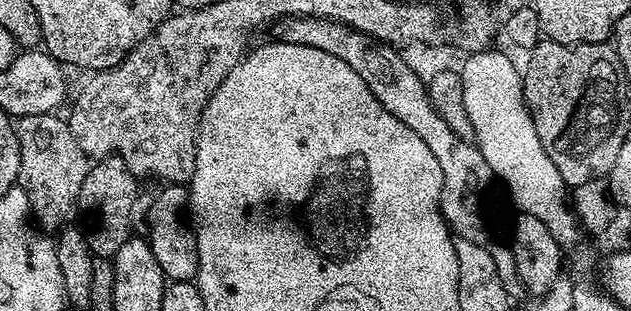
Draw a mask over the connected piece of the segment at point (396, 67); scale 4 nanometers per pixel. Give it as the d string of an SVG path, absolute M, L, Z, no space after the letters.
M287 16L277 26L277 32L281 35L278 37L284 43L311 46L315 50L323 50L323 54L335 54L335 58L347 62L347 66L351 66L351 70L355 70L355 74L363 78L363 82L369 87L371 94L375 94L377 101L392 116L399 118L403 126L415 130L415 134L423 138L423 143L431 149L431 154L435 154L439 170L443 170L443 215L450 229L457 236L488 246L491 258L495 262L495 270L499 274L499 282L503 282L510 294L520 293L522 286L515 270L515 258L508 243L491 243L493 228L484 216L485 208L481 205L481 199L488 194L489 187L495 184L491 166L487 166L487 158L483 158L476 143L459 138L459 134L455 134L451 126L447 126L447 122L439 118L439 110L435 110L435 106L431 104L426 81L417 77L416 70L401 57L404 55L398 49L382 44L371 36L364 36L359 30L334 20L314 16Z

